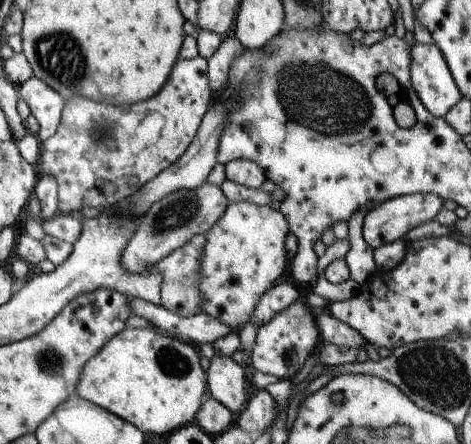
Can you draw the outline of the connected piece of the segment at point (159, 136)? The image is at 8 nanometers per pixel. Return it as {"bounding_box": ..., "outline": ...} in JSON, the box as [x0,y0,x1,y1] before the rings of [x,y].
{"bounding_box":[35,57,213,215],"outline":[[[202,57],[178,58],[164,86],[150,98],[126,106],[106,102],[90,102],[88,98],[70,98],[63,102],[60,124],[56,132],[39,143],[35,170],[39,177],[50,176],[56,182],[57,211],[75,215],[82,208],[104,210],[136,192],[145,182],[170,166],[186,150],[198,130],[198,125],[213,101],[206,78],[207,62]]]}

